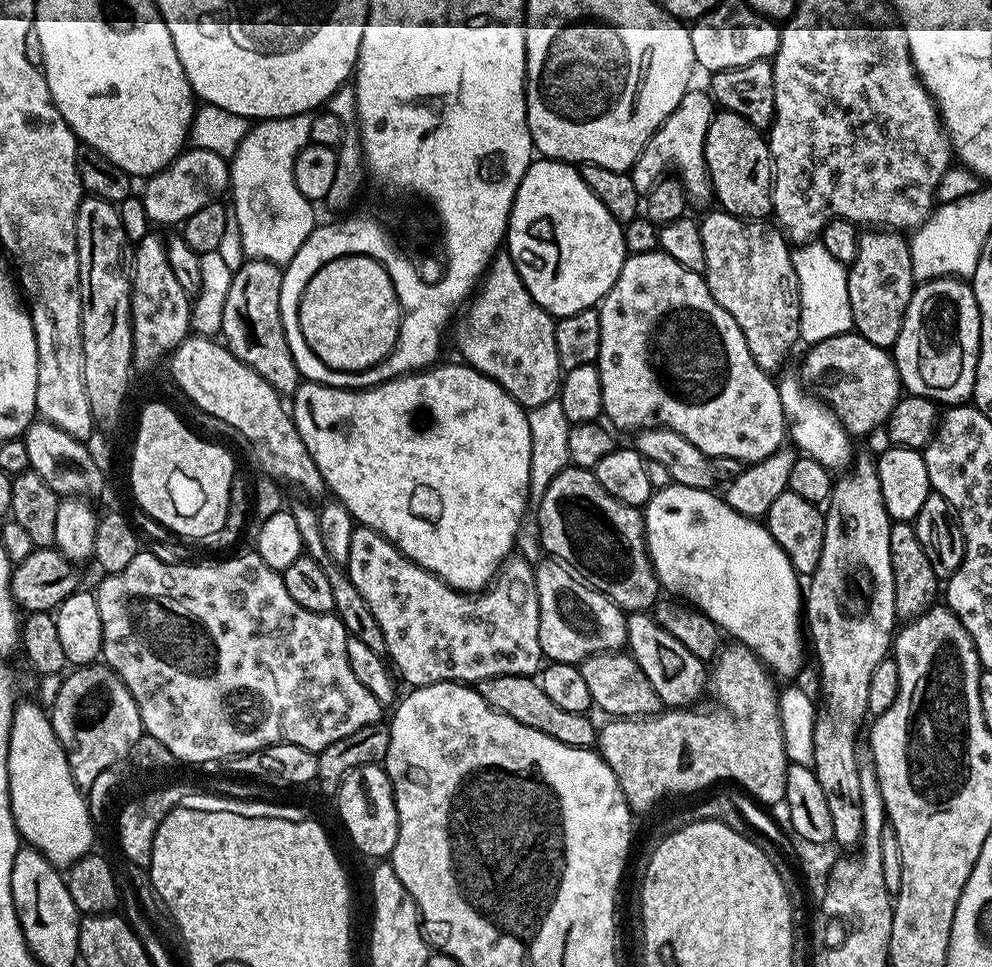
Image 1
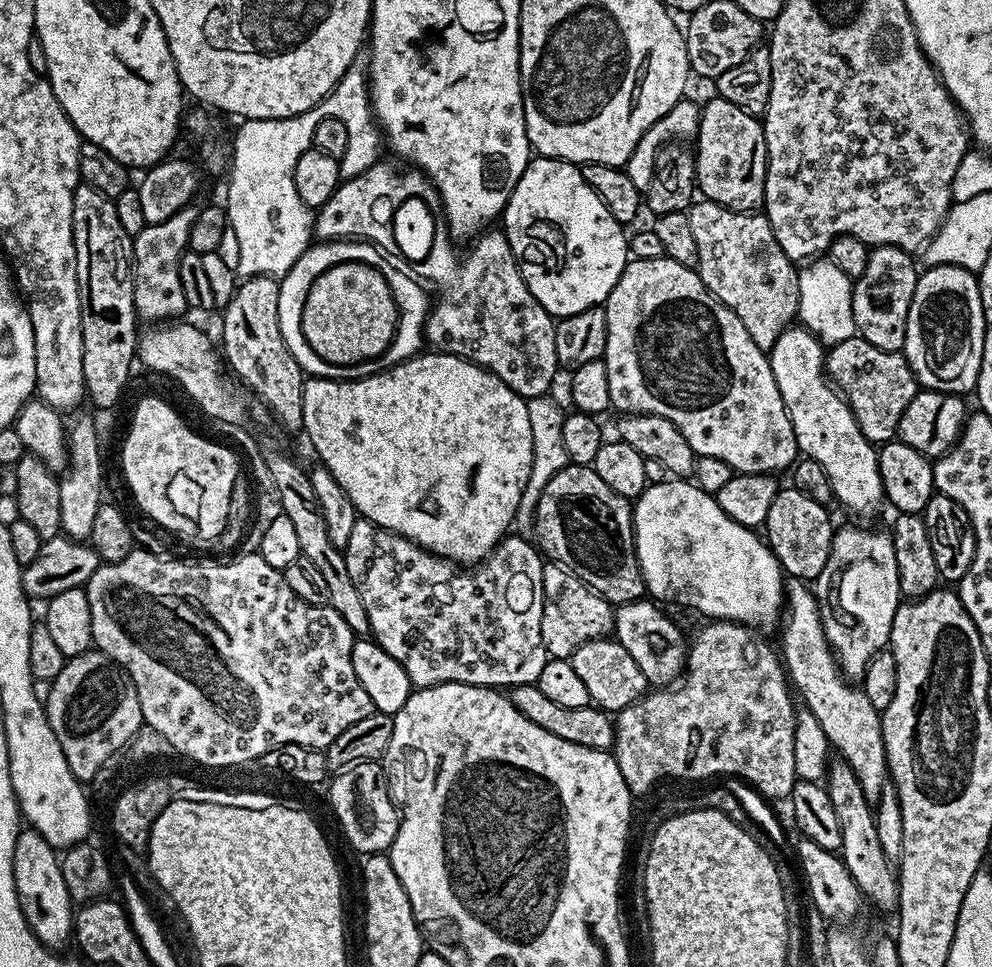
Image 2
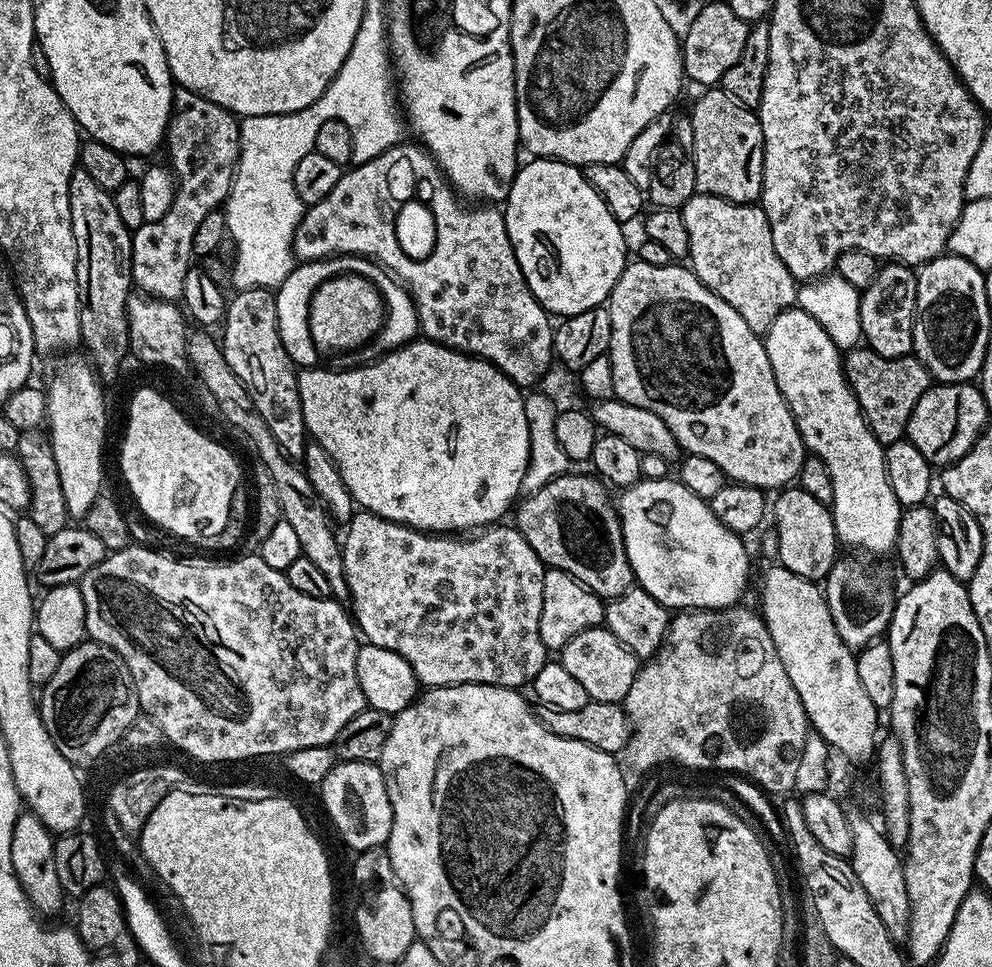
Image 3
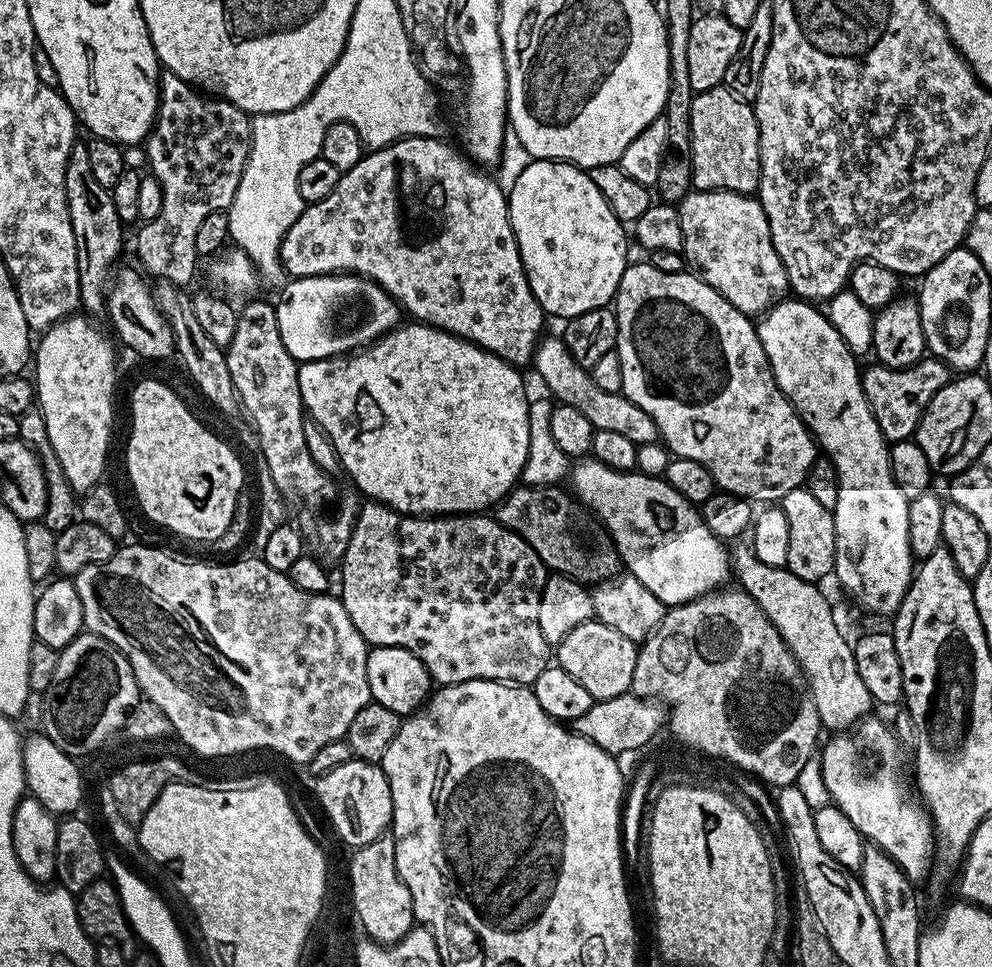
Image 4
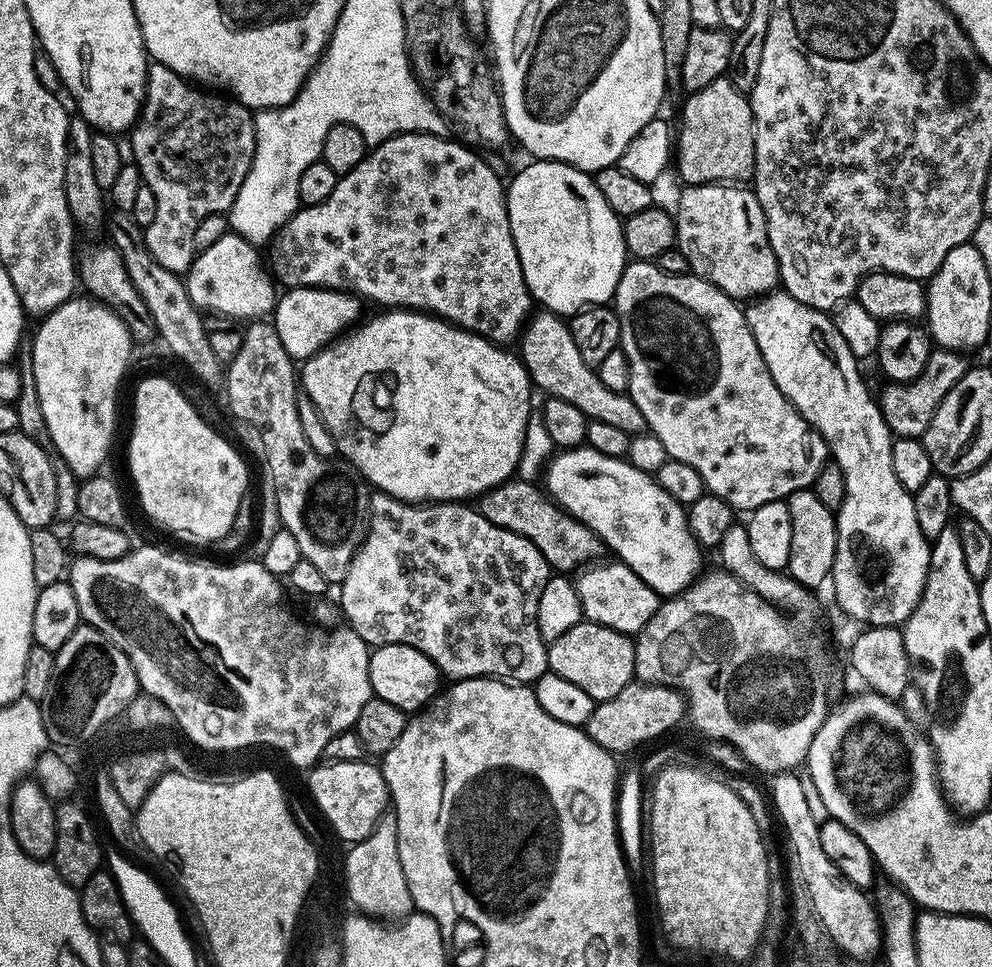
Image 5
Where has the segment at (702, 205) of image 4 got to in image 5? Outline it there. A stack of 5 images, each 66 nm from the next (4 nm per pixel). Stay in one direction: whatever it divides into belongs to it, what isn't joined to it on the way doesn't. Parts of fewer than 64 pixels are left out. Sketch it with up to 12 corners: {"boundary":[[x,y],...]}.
{"boundary":[[694,184],[674,207],[691,275],[737,302],[780,267],[755,191]]}

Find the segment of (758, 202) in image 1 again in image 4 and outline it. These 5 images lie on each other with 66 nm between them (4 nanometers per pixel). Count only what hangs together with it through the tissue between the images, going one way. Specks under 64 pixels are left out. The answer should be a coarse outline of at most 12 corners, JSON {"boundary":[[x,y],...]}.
{"boundary":[[723,86],[695,93],[695,191],[755,193],[755,107]]}

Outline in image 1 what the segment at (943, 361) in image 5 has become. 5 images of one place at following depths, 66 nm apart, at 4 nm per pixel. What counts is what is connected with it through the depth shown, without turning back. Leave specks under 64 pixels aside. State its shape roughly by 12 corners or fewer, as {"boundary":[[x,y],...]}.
{"boundary":[[853,330],[811,345],[799,379],[859,438],[902,395],[896,359]]}

